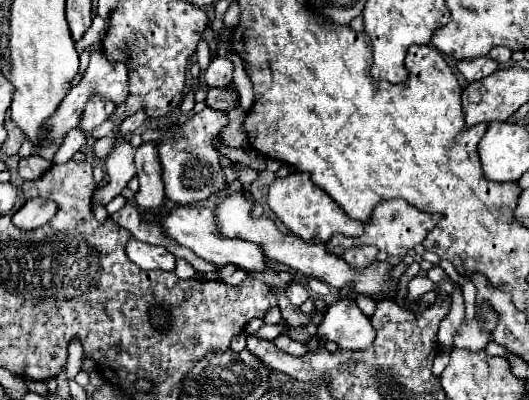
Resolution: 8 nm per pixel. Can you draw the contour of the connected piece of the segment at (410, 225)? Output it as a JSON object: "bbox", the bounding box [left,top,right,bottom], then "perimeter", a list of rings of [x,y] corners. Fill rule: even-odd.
{"bbox":[329,199,439,255],"perimeter":[[[391,199],[391,201],[383,201],[379,203],[373,213],[371,213],[371,221],[365,225],[365,231],[363,235],[357,239],[357,237],[345,237],[342,234],[335,234],[335,243],[333,239],[329,241],[329,251],[343,251],[347,247],[353,247],[353,245],[377,245],[381,251],[387,251],[389,255],[405,255],[407,251],[411,251],[415,245],[423,243],[423,239],[431,233],[431,229],[437,225],[439,217],[433,217],[433,215],[427,215],[427,213],[421,213],[419,209],[411,207],[409,203],[405,203],[403,199]]]}

